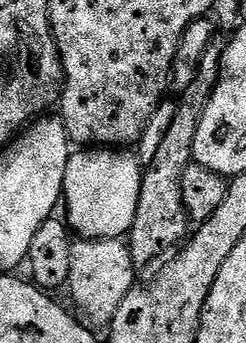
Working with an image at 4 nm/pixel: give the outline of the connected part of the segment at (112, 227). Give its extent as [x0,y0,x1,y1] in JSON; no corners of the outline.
[62,146,142,239]

